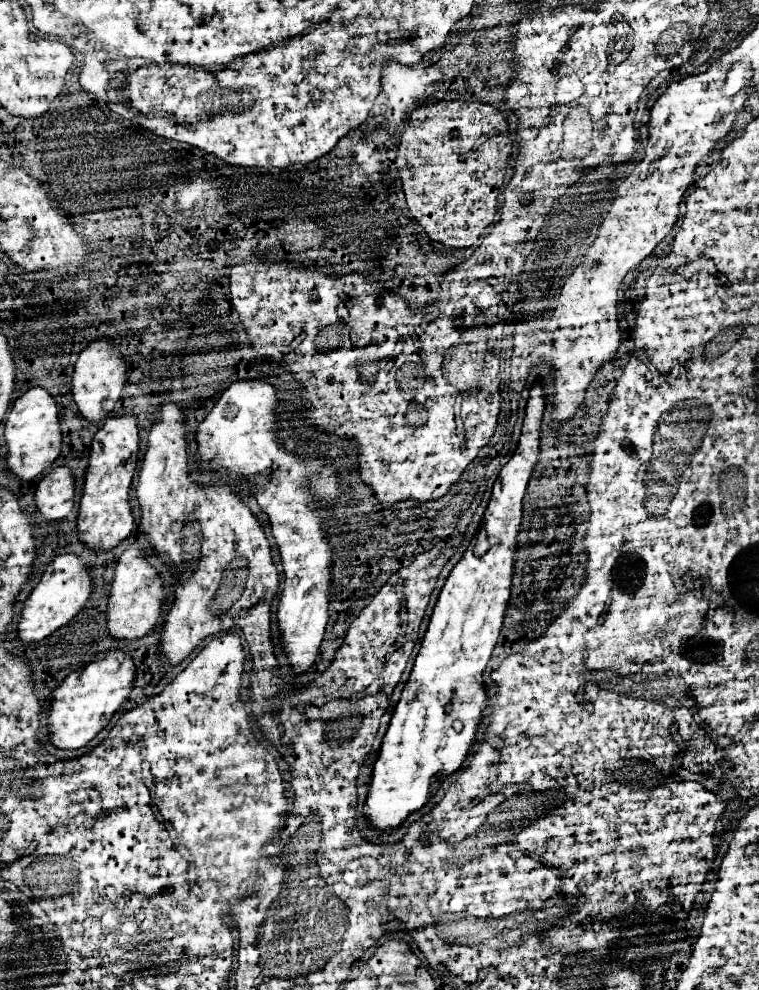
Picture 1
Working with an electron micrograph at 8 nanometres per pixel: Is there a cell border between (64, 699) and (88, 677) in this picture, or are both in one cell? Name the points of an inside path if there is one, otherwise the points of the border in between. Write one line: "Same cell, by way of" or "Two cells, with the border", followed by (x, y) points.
Same cell, by way of (67, 697), (83, 690)

